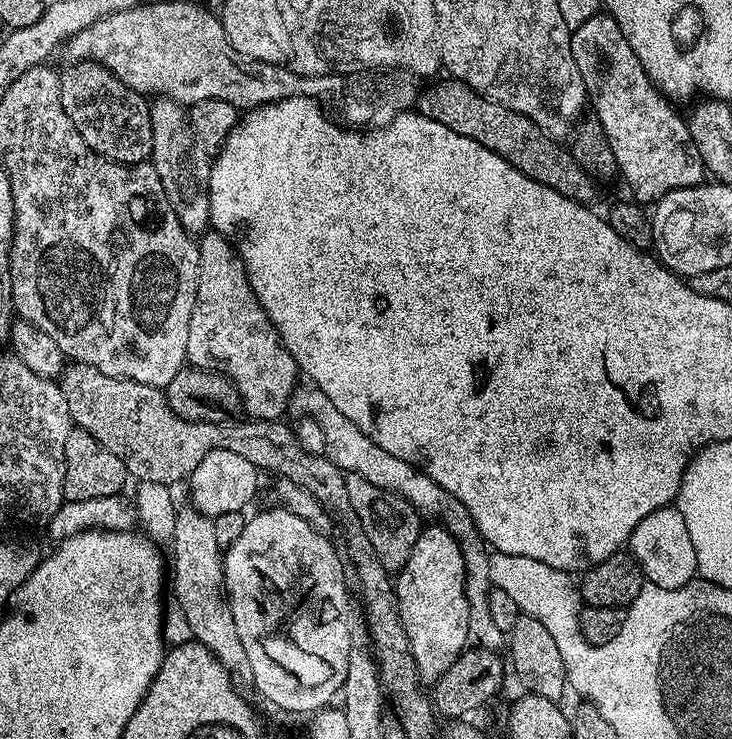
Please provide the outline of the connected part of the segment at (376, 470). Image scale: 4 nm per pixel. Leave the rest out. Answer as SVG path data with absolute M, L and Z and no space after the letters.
M297 386L292 391L292 397L288 399L288 412L296 415L296 418L307 418L313 420L322 428L322 434L325 435L325 450L323 455L327 456L341 472L347 474L353 472L366 482L374 482L387 492L398 494L410 502L421 517L444 516L442 520L443 527L447 528L453 536L456 537L458 546L464 555L464 589L466 590L466 618L468 619L468 638L475 647L485 648L488 651L499 653L506 644L506 633L498 630L494 617L490 615L490 590L493 585L490 582L490 548L484 543L483 536L476 528L474 518L468 513L468 507L458 498L450 496L434 478L427 476L422 469L414 467L410 462L402 458L394 458L387 450L382 450L378 442L374 442L322 390L315 386Z

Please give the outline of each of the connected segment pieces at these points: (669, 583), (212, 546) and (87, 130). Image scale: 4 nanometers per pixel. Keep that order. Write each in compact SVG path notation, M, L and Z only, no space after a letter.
M669 506L654 510L654 514L646 514L638 526L634 526L627 547L630 555L636 559L638 566L644 571L645 581L663 588L681 588L697 579L698 569L694 542L690 542L690 530L686 530L686 518L682 518L679 508Z
M181 507L177 511L174 534L170 541L170 549L172 548L170 588L172 584L173 590L176 591L175 603L186 614L186 622L190 622L192 635L199 643L206 645L233 673L247 673L248 659L246 658L246 650L242 646L242 638L238 638L238 626L234 626L232 605L228 602L228 594L224 586L224 557L222 549L218 546L218 538L214 538L212 520L197 512L195 507L187 507Z
M92 60L75 61L67 66L65 72L59 75L60 97L66 116L74 123L82 140L108 160L124 165L145 163L153 150L149 99Z

